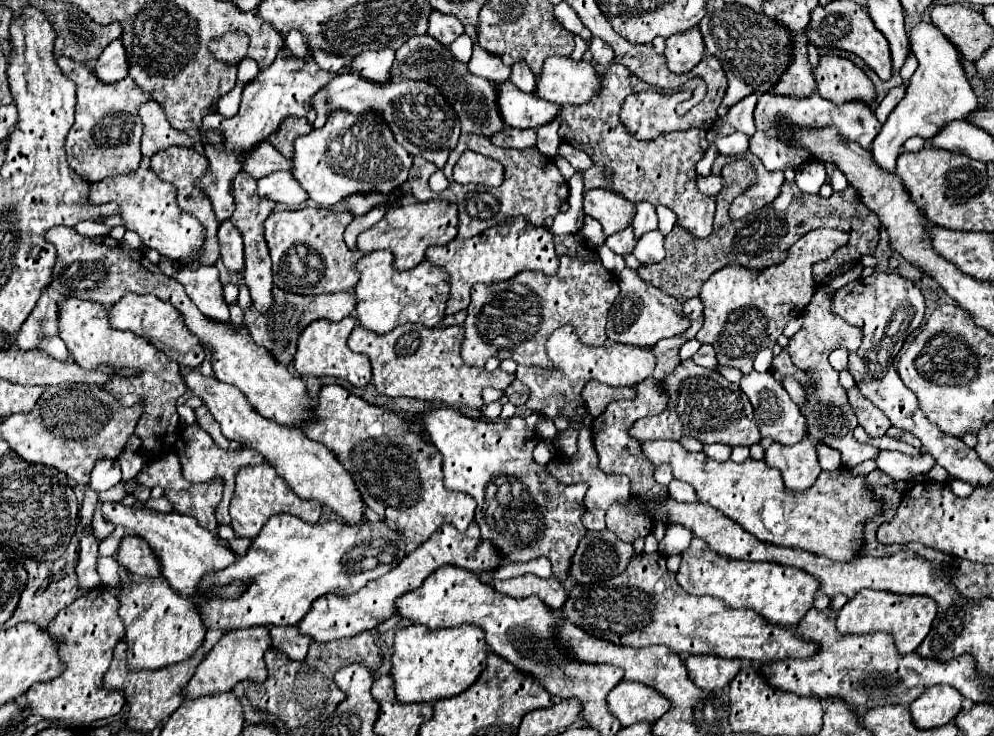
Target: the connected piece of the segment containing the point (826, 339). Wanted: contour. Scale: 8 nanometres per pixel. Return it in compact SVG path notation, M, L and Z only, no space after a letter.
M821 285L815 295L811 297L809 305L803 309L803 327L799 329L799 333L789 341L789 353L791 353L791 359L795 361L797 367L801 369L809 369L813 371L813 379L817 383L821 383L825 379L825 375L829 373L829 353L837 347L845 347L849 351L855 351L859 349L861 341L863 341L863 331L855 325L849 325L847 321L843 321L837 313L831 313L831 307L833 307L833 297L835 291L831 291L827 285Z

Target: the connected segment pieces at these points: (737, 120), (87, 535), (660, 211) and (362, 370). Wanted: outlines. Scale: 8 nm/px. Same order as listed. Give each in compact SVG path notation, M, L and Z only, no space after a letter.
M753 93L745 99L741 99L739 103L735 103L733 107L729 107L727 115L719 121L719 125L731 125L735 131L745 133L749 138L755 133L755 123L753 123L753 109L757 103L759 93Z
M87 527L83 531L83 537L79 541L81 553L79 553L79 565L77 565L77 577L79 577L79 587L89 591L93 587L99 587L99 573L97 573L97 541L93 537L93 529Z
M659 205L659 207L657 207L657 217L659 217L659 231L661 231L663 235L667 235L667 233L673 229L673 225L675 225L677 215L671 213L669 207Z
M345 317L339 323L331 321L313 321L297 341L297 355L295 355L295 369L303 377L337 377L345 379L355 387L365 387L371 379L371 365L369 359L361 353L353 353L347 347L347 337L355 327L353 317Z

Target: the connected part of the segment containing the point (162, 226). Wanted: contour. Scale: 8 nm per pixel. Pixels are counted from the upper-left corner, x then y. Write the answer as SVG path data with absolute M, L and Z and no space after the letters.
M139 167L133 173L107 177L99 183L93 183L89 187L89 201L91 205L105 205L115 203L119 207L119 215L125 221L125 227L129 231L135 231L143 245L149 249L157 249L161 255L183 261L189 257L195 257L197 249L203 243L203 225L191 217L189 213L181 211L177 207L175 199L175 187L171 183L159 181L151 169Z

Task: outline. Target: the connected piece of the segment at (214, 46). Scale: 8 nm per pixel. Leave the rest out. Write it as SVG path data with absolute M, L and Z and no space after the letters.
M243 32L227 33L219 41L211 41L211 51L221 61L241 61L246 57L249 37Z

